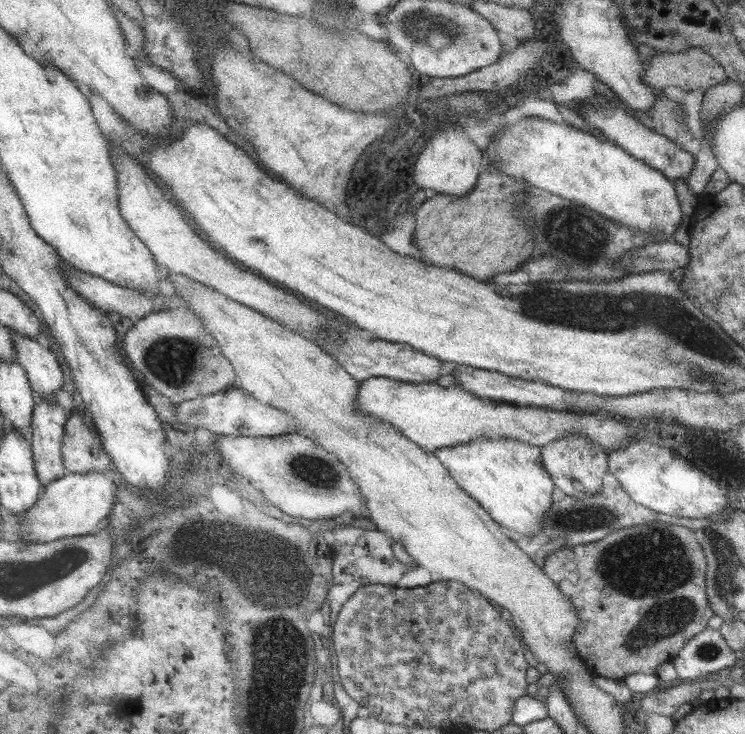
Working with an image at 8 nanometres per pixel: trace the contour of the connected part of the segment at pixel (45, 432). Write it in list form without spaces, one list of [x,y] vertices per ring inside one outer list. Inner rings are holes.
[[[39,397],[34,415],[32,441],[37,471],[44,486],[70,473],[63,451],[70,417],[56,399],[45,400]]]

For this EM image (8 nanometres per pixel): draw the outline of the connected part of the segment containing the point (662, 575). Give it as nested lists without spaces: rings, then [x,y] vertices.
[[[654,522],[622,528],[602,540],[558,549],[546,559],[543,571],[571,600],[581,620],[573,636],[580,658],[595,675],[616,681],[636,672],[656,675],[658,666],[673,659],[715,616],[704,588],[704,550],[686,526]]]

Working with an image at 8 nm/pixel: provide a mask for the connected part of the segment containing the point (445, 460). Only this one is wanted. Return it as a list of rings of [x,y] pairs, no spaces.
[[[477,438],[466,445],[439,448],[434,454],[467,492],[504,528],[534,536],[543,529],[545,514],[552,506],[555,483],[545,469],[541,447],[513,438]]]

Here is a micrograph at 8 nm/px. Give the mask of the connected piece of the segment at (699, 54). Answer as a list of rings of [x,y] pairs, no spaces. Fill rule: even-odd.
[[[692,47],[682,52],[657,53],[656,58],[646,58],[644,62],[645,76],[642,80],[654,87],[659,93],[668,86],[680,86],[686,92],[692,90],[706,91],[710,88],[724,83],[727,80],[725,68],[709,52],[698,47]]]

